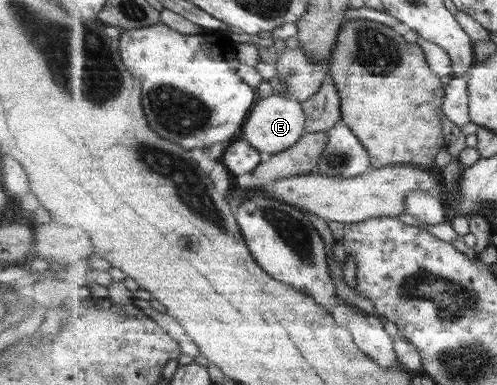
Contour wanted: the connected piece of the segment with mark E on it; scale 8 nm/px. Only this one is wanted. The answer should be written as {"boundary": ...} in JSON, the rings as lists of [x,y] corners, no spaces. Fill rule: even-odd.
{"boundary":[[[272,94],[256,101],[256,106],[253,106],[245,121],[242,136],[243,140],[253,145],[253,148],[271,155],[277,154],[300,142],[301,137],[306,133],[305,123],[307,122],[304,105],[300,101]]]}

